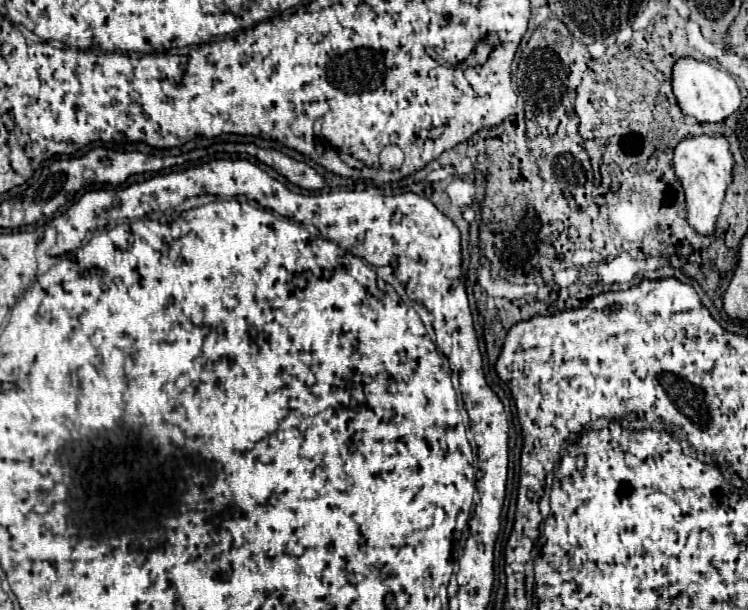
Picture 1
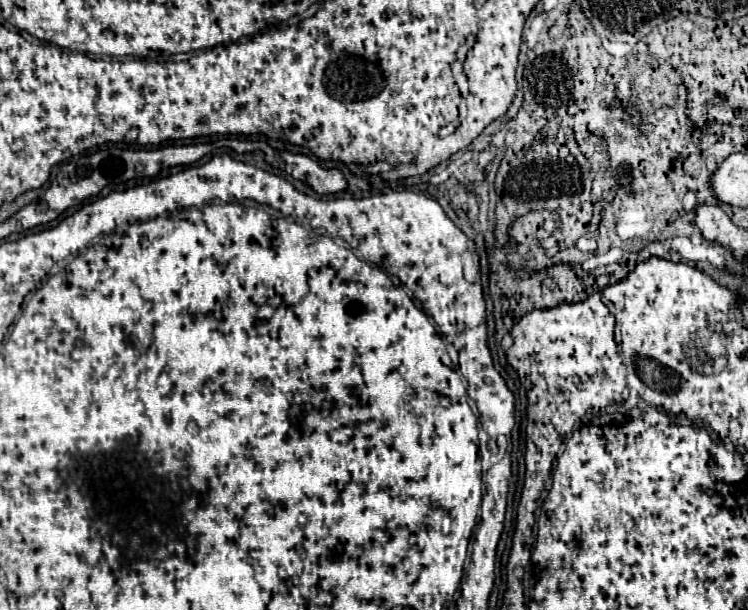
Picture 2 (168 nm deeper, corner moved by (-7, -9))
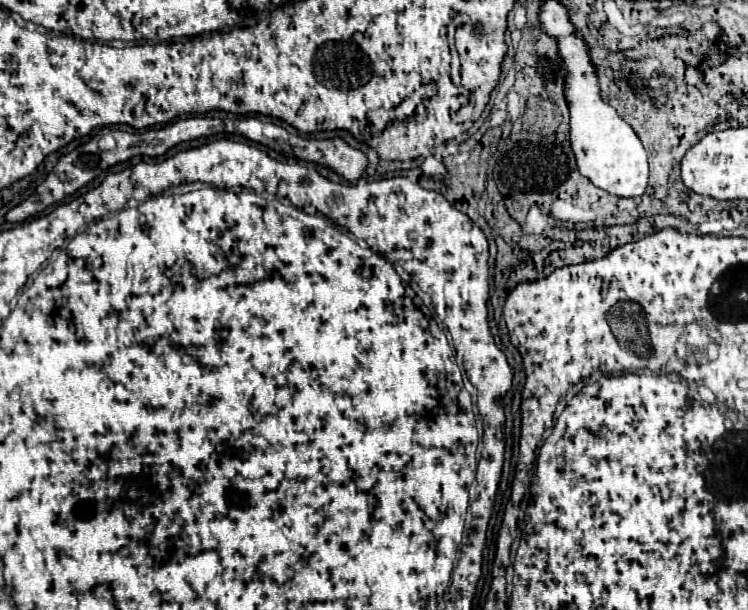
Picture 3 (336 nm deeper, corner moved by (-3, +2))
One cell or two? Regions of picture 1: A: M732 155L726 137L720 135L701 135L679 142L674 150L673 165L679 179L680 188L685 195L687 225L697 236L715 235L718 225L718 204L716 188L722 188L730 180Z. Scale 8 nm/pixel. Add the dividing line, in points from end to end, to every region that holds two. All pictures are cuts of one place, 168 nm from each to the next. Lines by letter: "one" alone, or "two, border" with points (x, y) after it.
A: one

